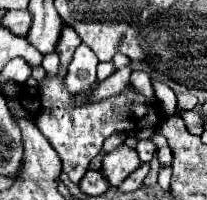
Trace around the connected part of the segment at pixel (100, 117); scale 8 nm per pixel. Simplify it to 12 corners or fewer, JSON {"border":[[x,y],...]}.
{"border":[[63,24],[61,66],[39,82],[37,128],[79,184],[115,132],[157,128],[157,102],[133,84],[75,104],[63,78],[81,44]]}

